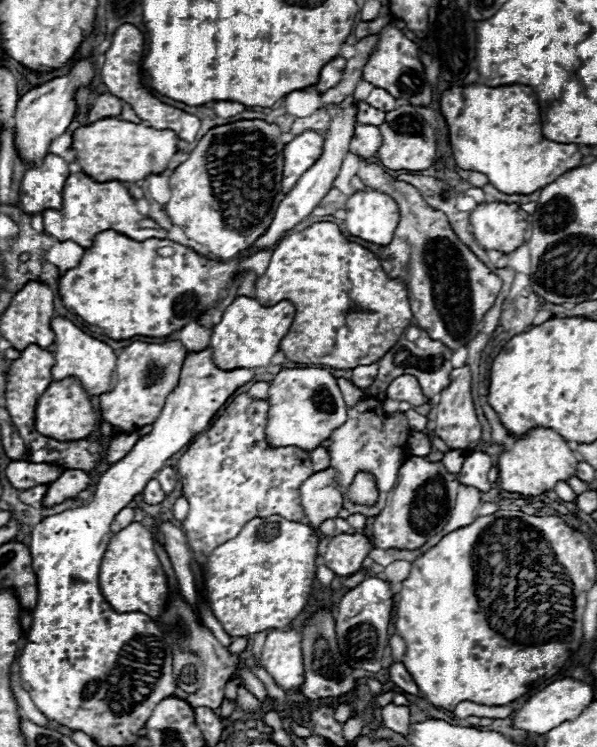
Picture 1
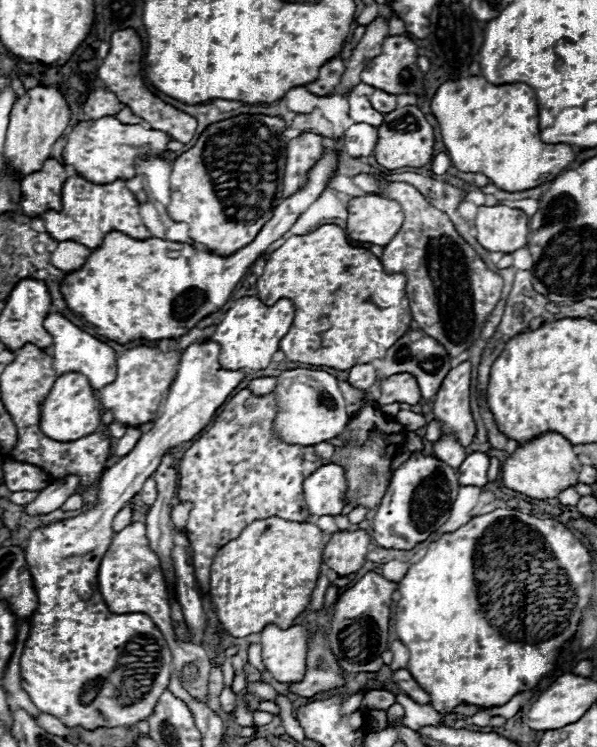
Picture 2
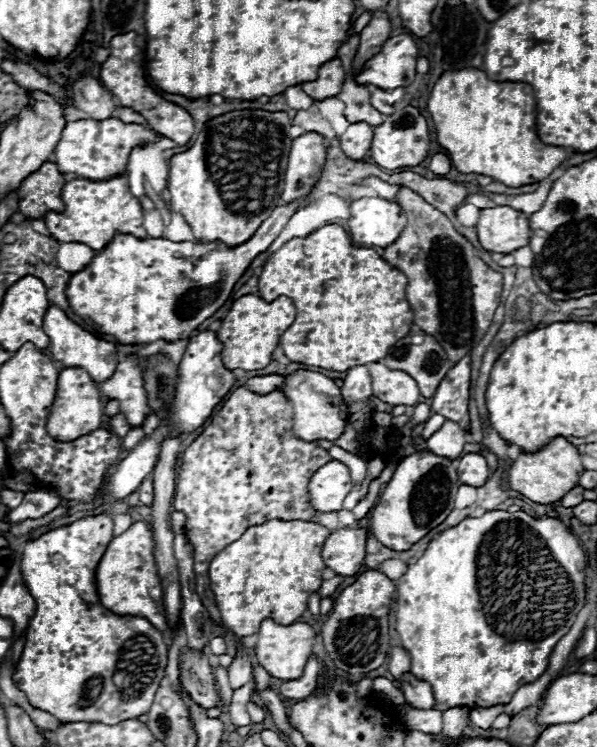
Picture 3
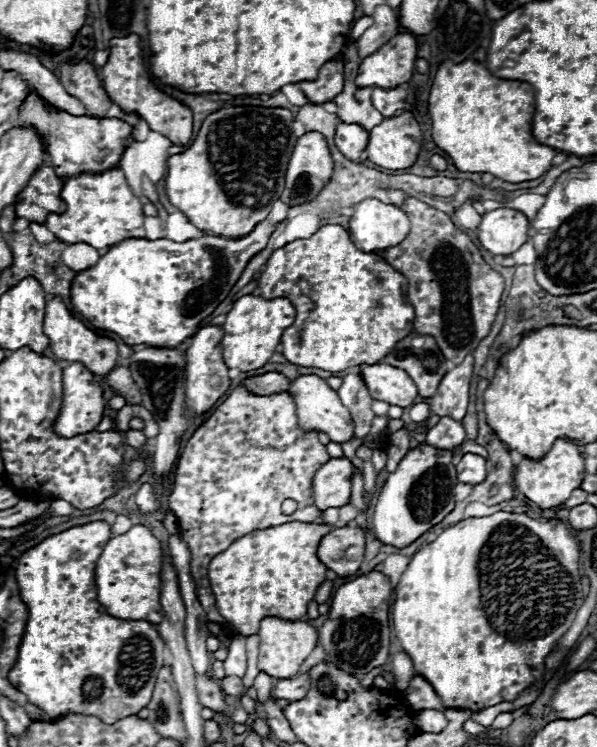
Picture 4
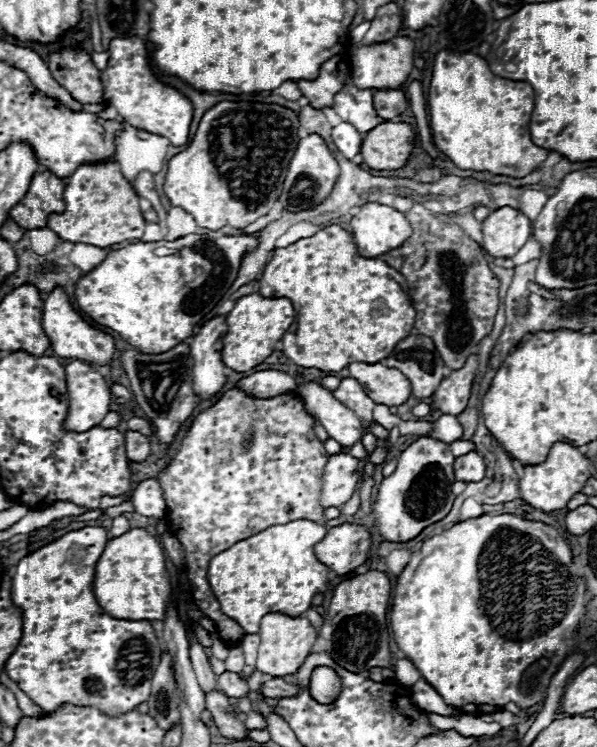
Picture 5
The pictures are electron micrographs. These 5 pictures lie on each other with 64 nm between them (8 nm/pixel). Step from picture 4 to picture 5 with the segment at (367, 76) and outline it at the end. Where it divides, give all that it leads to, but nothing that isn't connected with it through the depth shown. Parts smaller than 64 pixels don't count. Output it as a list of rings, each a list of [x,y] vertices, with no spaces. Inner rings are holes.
[[[396,36],[388,42],[374,44],[374,46],[360,46],[352,48],[352,82],[360,90],[374,88],[374,90],[396,90],[408,80],[414,62],[414,42],[408,36]]]

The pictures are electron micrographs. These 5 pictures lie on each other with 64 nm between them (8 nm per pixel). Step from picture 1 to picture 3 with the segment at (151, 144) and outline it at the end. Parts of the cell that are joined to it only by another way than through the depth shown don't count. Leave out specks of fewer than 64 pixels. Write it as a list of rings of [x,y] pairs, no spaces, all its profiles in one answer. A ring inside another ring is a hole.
[[[118,118],[106,120],[74,120],[62,130],[62,140],[54,150],[54,162],[64,174],[76,174],[88,180],[108,180],[126,174],[130,152],[144,142],[156,142],[156,134],[142,124],[124,124]]]

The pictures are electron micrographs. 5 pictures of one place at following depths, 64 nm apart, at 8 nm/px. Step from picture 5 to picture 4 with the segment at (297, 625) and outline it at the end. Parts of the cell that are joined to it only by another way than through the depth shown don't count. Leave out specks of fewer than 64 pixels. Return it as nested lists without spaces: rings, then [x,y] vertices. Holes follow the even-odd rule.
[[[264,618],[260,622],[260,646],[258,646],[258,668],[274,678],[290,678],[300,672],[302,662],[310,656],[314,646],[318,644],[318,632],[306,622],[290,622],[290,620],[280,620],[280,618]]]

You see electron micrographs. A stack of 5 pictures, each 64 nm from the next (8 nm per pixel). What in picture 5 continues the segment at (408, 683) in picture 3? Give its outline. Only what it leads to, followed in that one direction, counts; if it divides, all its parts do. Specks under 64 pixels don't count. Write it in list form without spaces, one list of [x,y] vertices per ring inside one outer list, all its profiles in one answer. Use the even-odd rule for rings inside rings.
[[[420,678],[416,684],[410,686],[410,698],[424,712],[434,712],[434,714],[440,714],[440,716],[456,714],[456,708],[444,704],[442,696],[424,678]]]

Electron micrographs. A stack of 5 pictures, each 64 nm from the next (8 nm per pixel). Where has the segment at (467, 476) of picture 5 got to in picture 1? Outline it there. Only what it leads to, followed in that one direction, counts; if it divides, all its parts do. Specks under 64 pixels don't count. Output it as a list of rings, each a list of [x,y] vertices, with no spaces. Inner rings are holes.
[[[472,452],[466,458],[466,462],[458,474],[458,480],[464,486],[474,486],[480,492],[488,492],[492,486],[488,482],[488,470],[490,468],[492,468],[492,458],[486,452]]]

